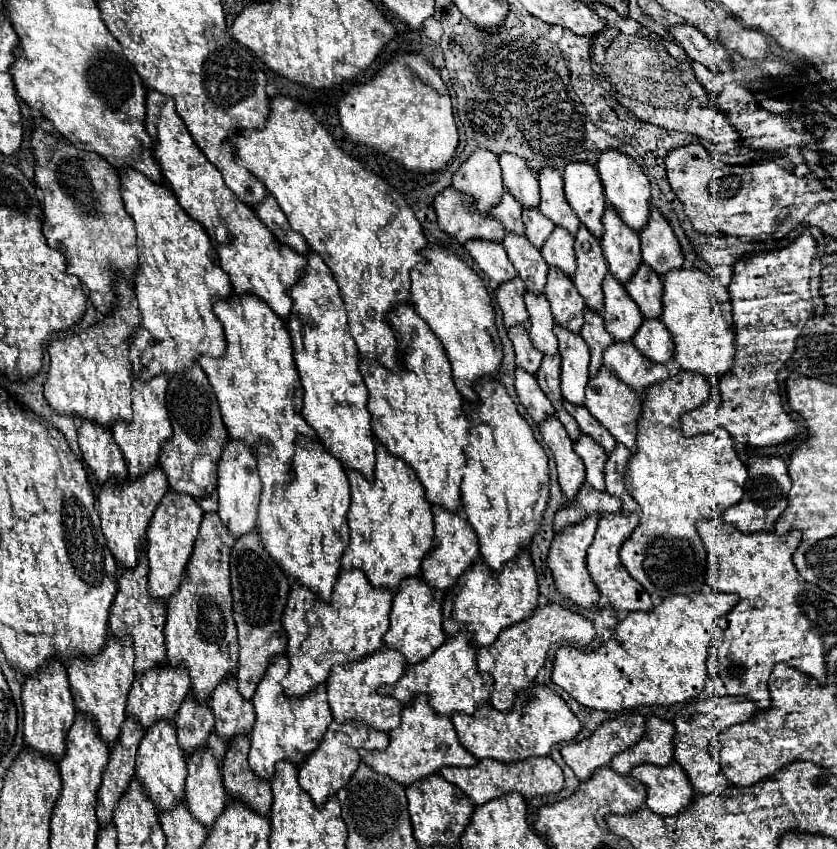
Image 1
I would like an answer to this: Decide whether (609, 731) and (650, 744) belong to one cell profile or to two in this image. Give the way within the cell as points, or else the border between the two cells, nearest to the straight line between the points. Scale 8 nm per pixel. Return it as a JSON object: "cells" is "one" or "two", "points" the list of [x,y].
{"cells":"two","points":[[609,766],[610,762],[616,757],[616,754],[629,750],[642,739],[642,736],[646,733],[646,718]]}

